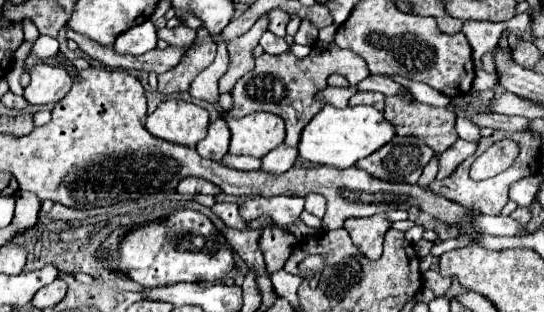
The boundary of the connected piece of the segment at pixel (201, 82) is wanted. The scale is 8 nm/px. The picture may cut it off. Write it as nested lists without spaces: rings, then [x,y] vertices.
[[[226,40],[218,42],[218,52],[216,52],[214,62],[212,62],[206,70],[202,70],[202,72],[196,76],[196,80],[190,84],[188,94],[190,94],[192,98],[208,100],[208,102],[212,102],[214,106],[218,106],[218,104],[212,100],[212,96],[216,96],[218,78],[220,78],[220,76],[226,72],[226,68],[228,68],[228,52],[226,52],[226,46],[228,46]]]

